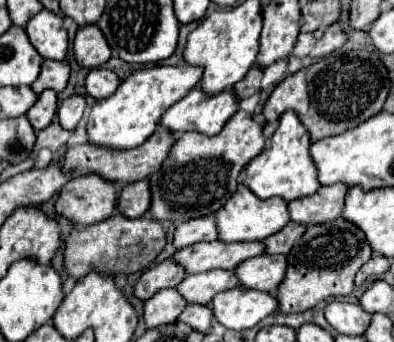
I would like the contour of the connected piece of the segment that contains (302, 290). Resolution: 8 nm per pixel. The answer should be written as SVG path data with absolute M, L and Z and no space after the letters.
M342 217L326 223L326 225L312 225L306 229L306 233L296 241L292 251L288 253L288 267L282 283L272 293L278 299L278 311L280 313L302 313L306 309L312 309L320 301L328 297L342 297L352 293L354 289L354 275L358 269L370 259L372 249L368 247L368 241L364 233L344 221Z

